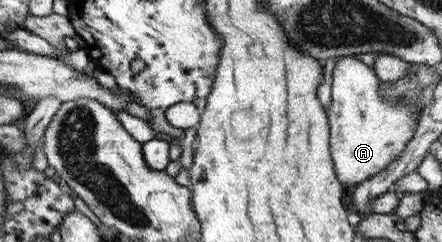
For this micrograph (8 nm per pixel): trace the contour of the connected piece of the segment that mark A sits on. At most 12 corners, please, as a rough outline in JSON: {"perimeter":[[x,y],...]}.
{"perimeter":[[353,55],[332,69],[330,156],[342,186],[383,171],[420,109]]}

